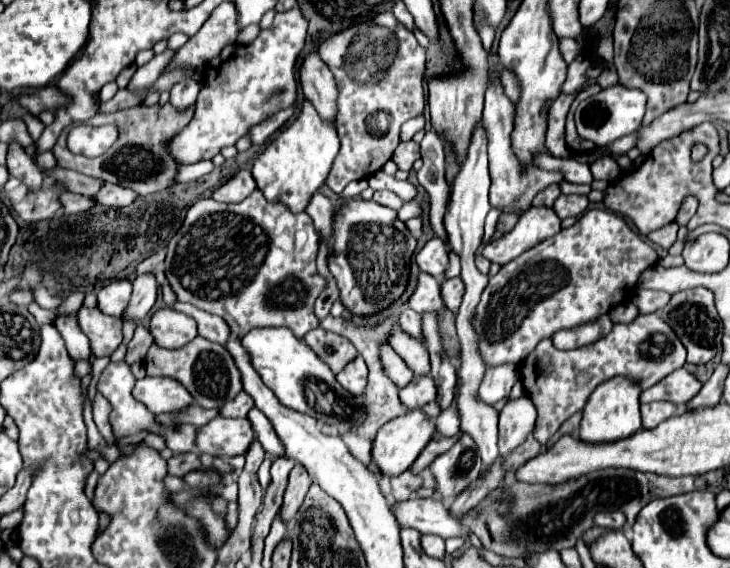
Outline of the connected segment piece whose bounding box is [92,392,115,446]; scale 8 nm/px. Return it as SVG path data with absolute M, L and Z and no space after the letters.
M97 392L93 402L93 420L100 434L110 446L115 443L112 428L109 424L109 414L111 413L111 410L112 408L108 400Z

